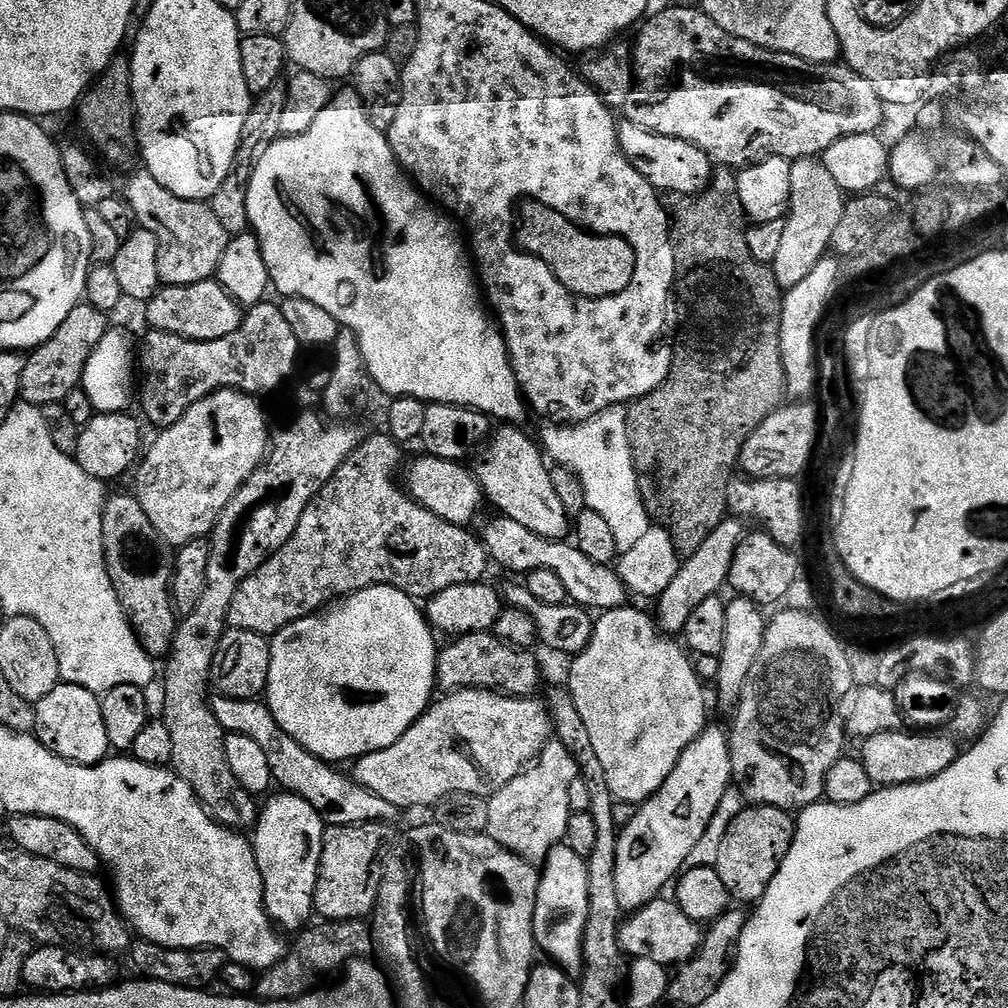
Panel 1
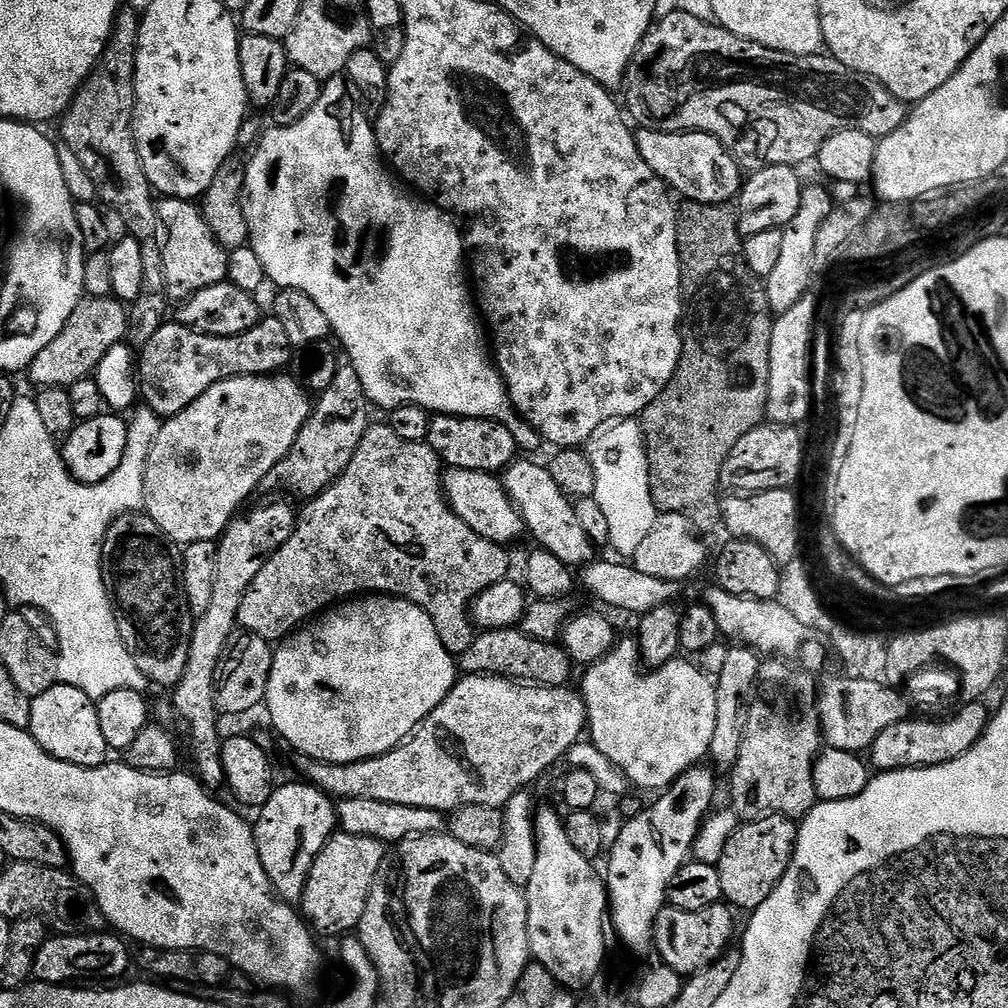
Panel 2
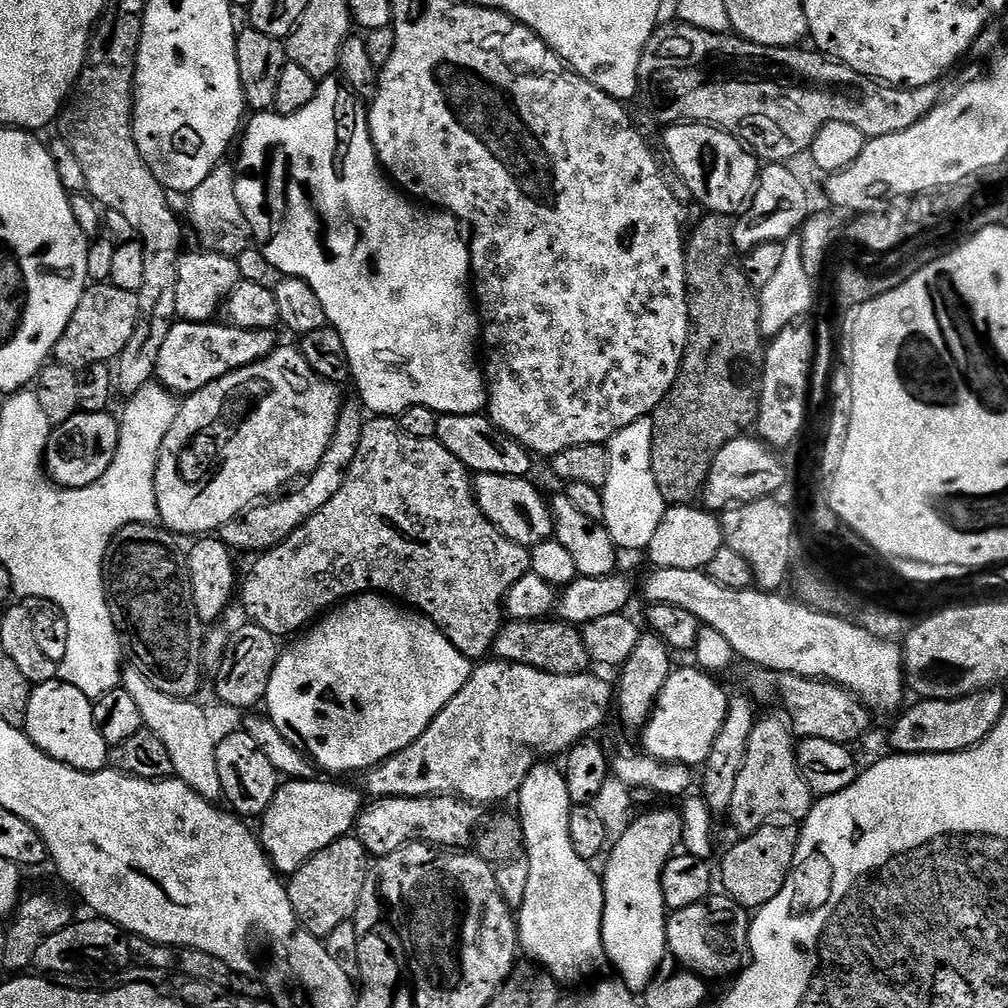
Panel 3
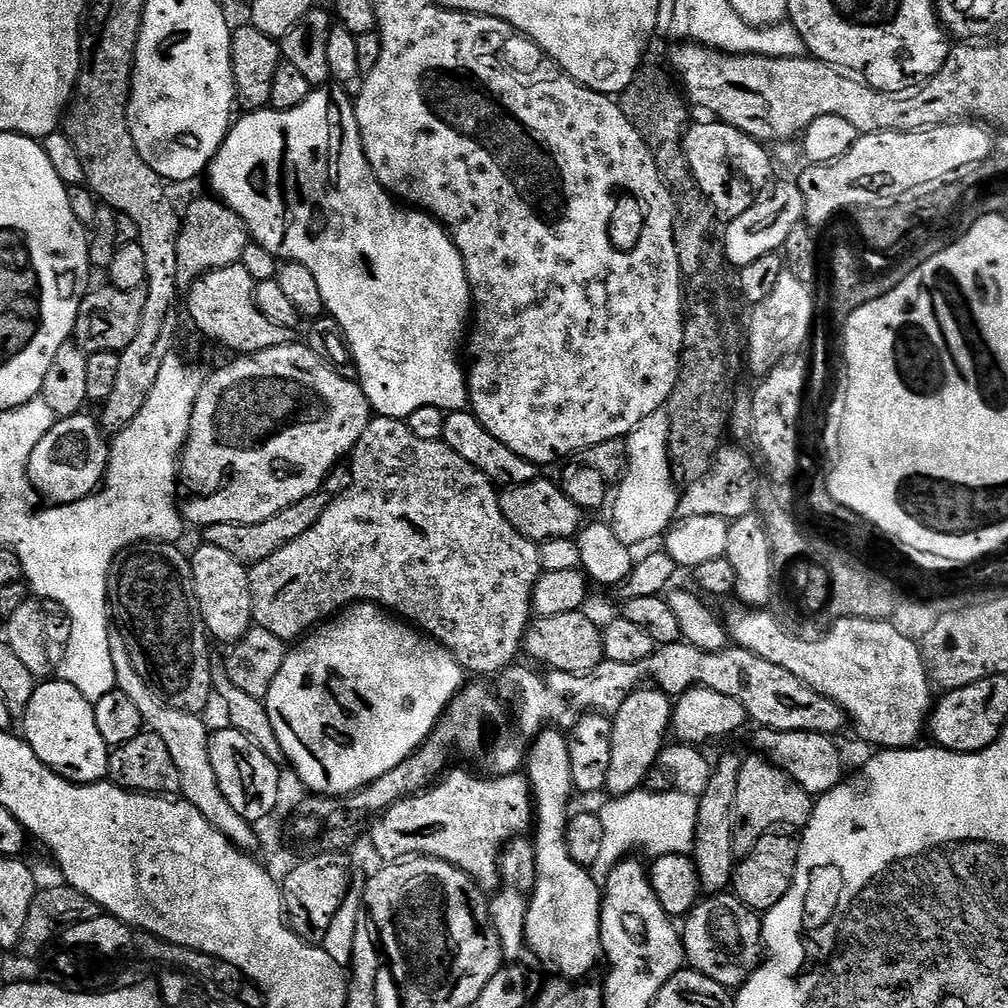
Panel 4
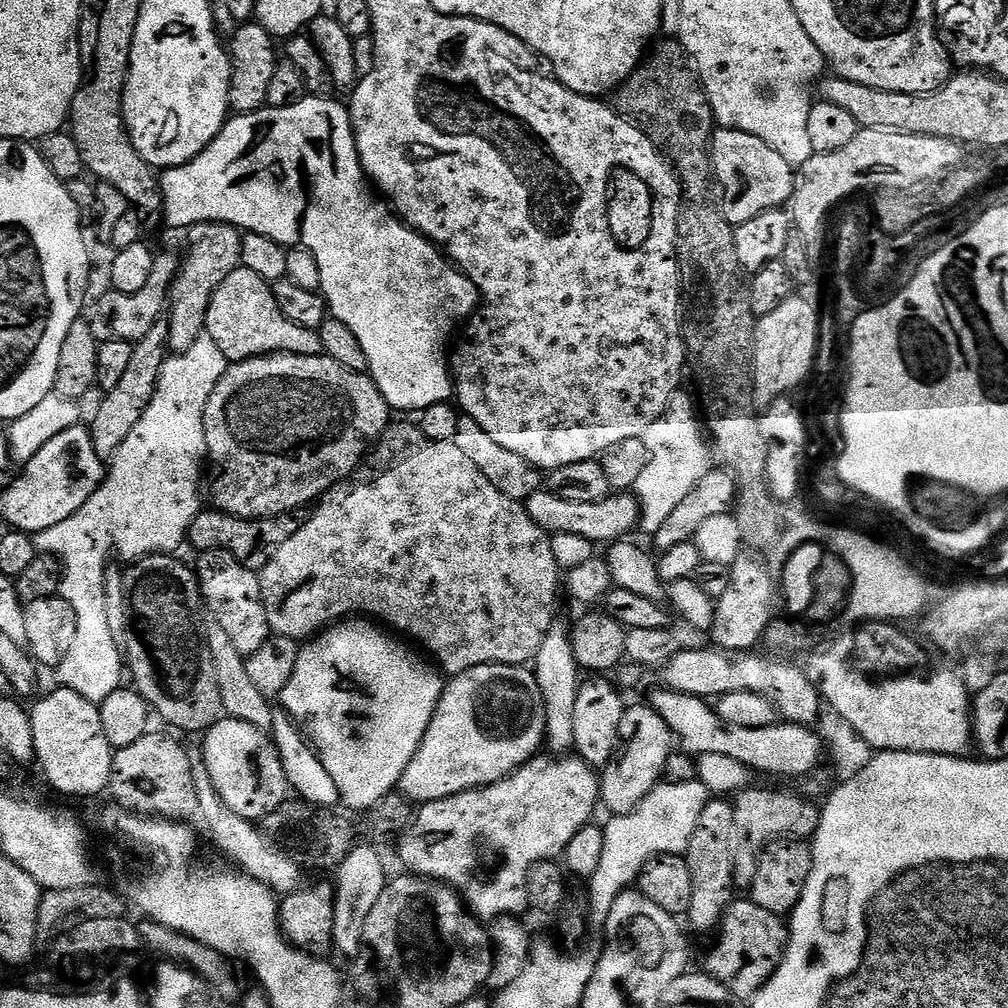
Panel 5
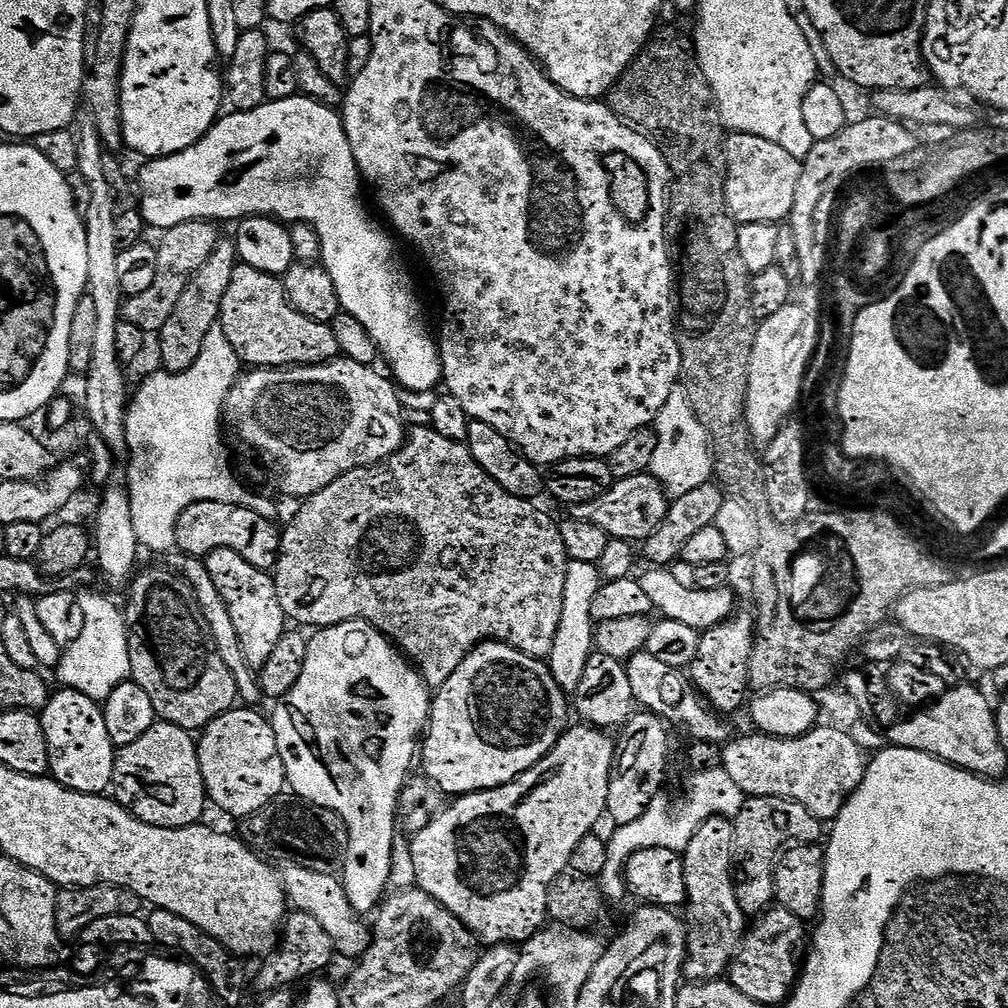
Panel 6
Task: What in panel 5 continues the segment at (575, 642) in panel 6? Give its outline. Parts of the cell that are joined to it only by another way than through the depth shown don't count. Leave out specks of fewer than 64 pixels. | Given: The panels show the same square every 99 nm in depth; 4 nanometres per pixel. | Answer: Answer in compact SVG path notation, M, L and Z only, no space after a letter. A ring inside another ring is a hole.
M562 620L552 624L534 661L534 671L546 706L545 747L553 755L565 755L576 745L574 738L574 704L579 692L580 667L574 658L569 625Z

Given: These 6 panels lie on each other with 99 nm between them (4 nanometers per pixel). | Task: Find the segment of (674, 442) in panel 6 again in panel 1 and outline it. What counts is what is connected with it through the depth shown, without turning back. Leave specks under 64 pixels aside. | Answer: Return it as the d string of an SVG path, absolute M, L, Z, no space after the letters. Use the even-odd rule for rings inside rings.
M623 407L608 408L594 418L575 426L548 426L544 432L544 444L542 440L543 451L550 457L551 463L569 468L580 479L586 507L594 510L594 514L602 514L602 518L609 524L610 531L614 533L614 542L618 542L618 553L635 546L650 527L650 517L642 502L642 494L638 490L638 478L630 454L630 438L626 430L627 417L627 411Z

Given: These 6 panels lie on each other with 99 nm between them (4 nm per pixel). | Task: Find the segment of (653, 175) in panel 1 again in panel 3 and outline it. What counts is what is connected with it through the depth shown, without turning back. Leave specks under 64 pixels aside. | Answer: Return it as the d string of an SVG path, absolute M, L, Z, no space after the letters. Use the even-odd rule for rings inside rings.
M670 124L663 129L664 148L684 184L709 213L731 217L752 199L758 187L761 161L729 132L710 124Z

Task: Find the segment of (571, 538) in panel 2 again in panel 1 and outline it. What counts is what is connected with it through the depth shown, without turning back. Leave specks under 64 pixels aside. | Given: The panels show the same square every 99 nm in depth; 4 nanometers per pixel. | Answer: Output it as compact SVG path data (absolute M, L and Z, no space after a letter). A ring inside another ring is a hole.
M504 426L479 449L478 457L484 465L474 475L484 491L485 501L497 508L501 517L534 530L547 540L564 540L570 532L570 517L554 491L554 482L543 451L519 427Z

